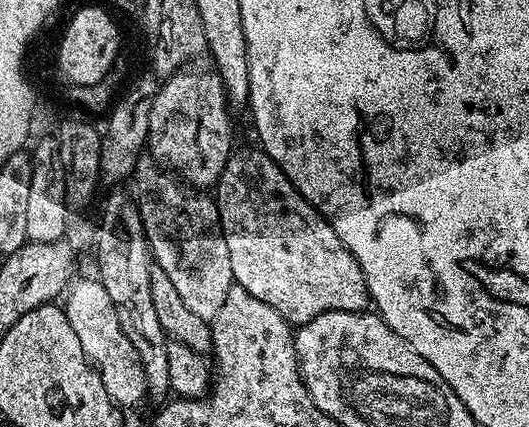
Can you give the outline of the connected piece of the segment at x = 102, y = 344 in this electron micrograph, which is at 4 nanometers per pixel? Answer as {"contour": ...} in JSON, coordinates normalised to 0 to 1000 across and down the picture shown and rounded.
{"contour":[[[178,646],[151,651],[121,689],[129,759],[136,759],[136,770],[151,796],[151,815],[159,815],[163,841],[183,867],[189,890],[197,890],[197,909],[212,939],[225,956],[261,951],[280,932],[265,834],[257,834],[257,815],[250,815],[242,787],[234,787],[234,768],[227,768],[227,749],[219,742],[219,721],[212,721],[212,703],[204,684],[197,684],[197,665]]]}

